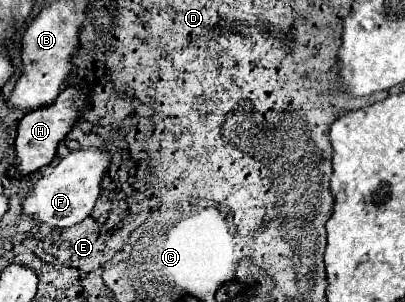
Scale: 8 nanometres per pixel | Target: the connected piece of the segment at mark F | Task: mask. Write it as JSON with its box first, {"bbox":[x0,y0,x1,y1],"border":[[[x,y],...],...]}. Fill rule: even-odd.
{"bbox":[23,147,111,227],"border":[[[89,147],[71,151],[67,157],[63,157],[51,171],[47,171],[29,191],[23,213],[35,217],[41,223],[53,225],[53,227],[71,227],[81,223],[85,217],[89,217],[99,191],[105,171],[111,165],[111,151],[103,147]]]}

